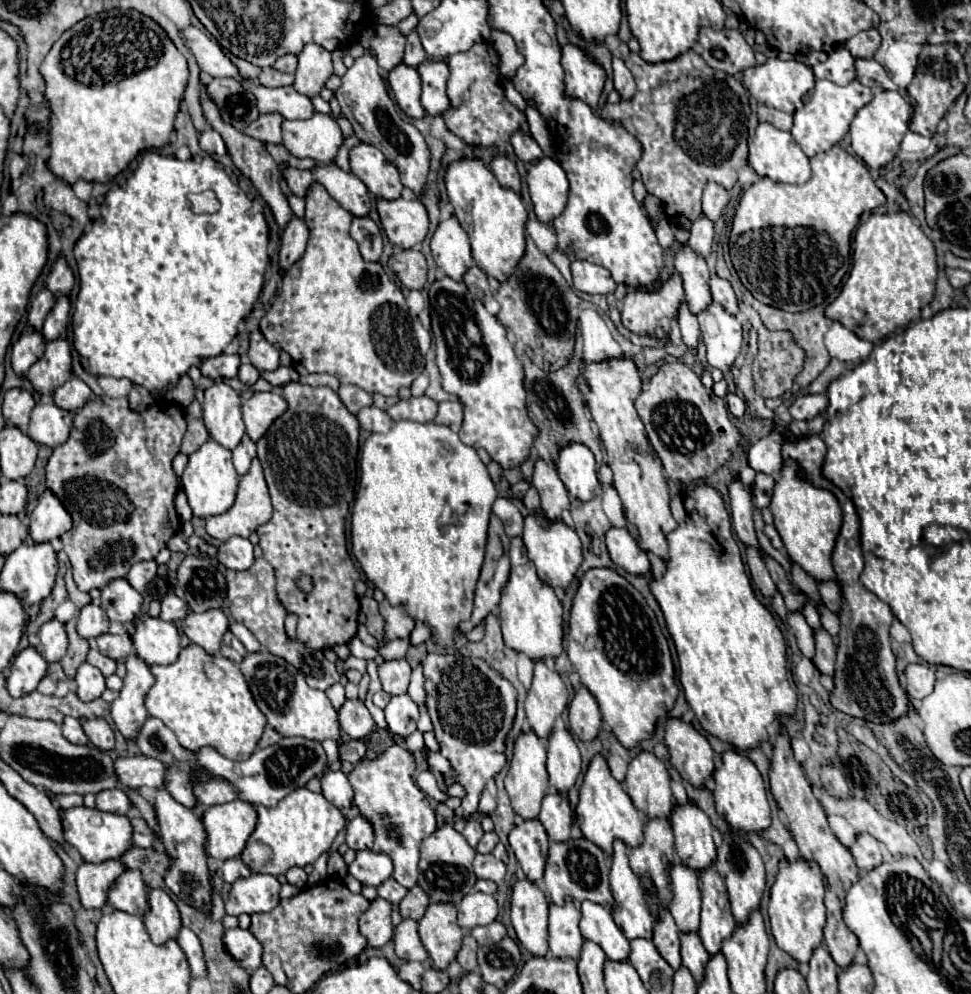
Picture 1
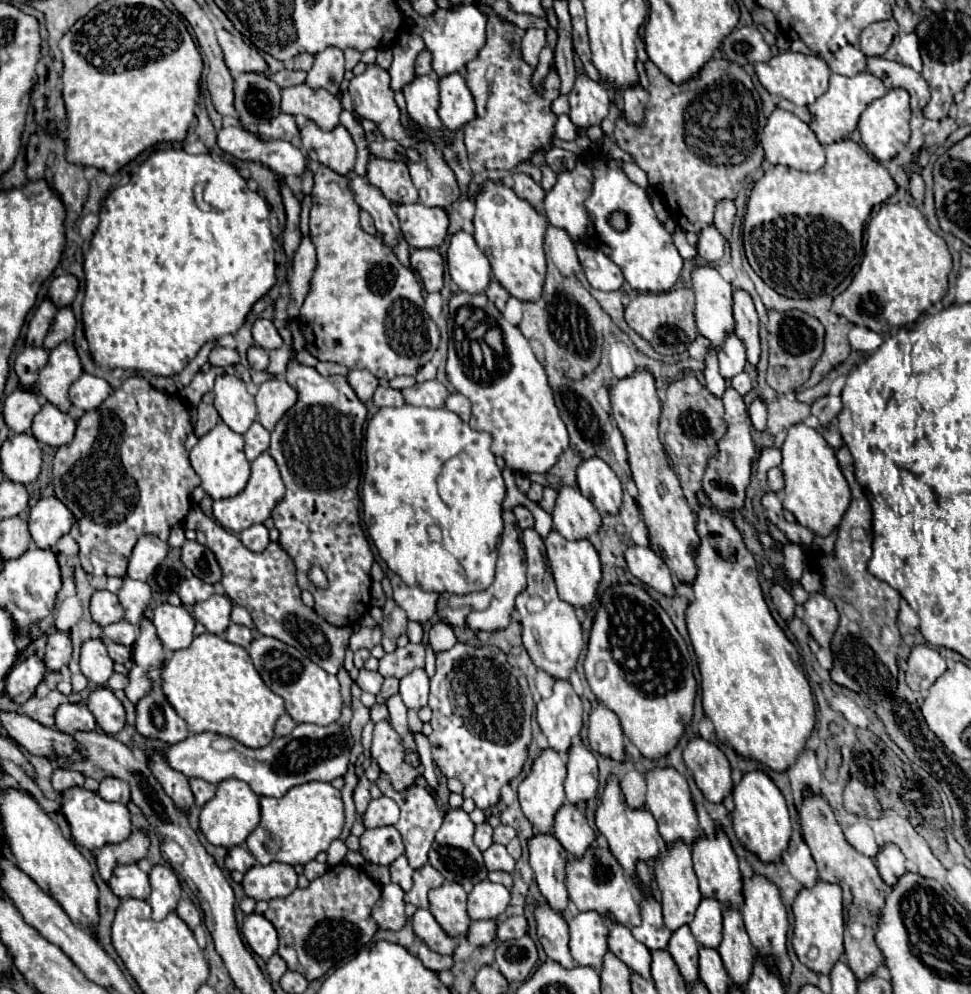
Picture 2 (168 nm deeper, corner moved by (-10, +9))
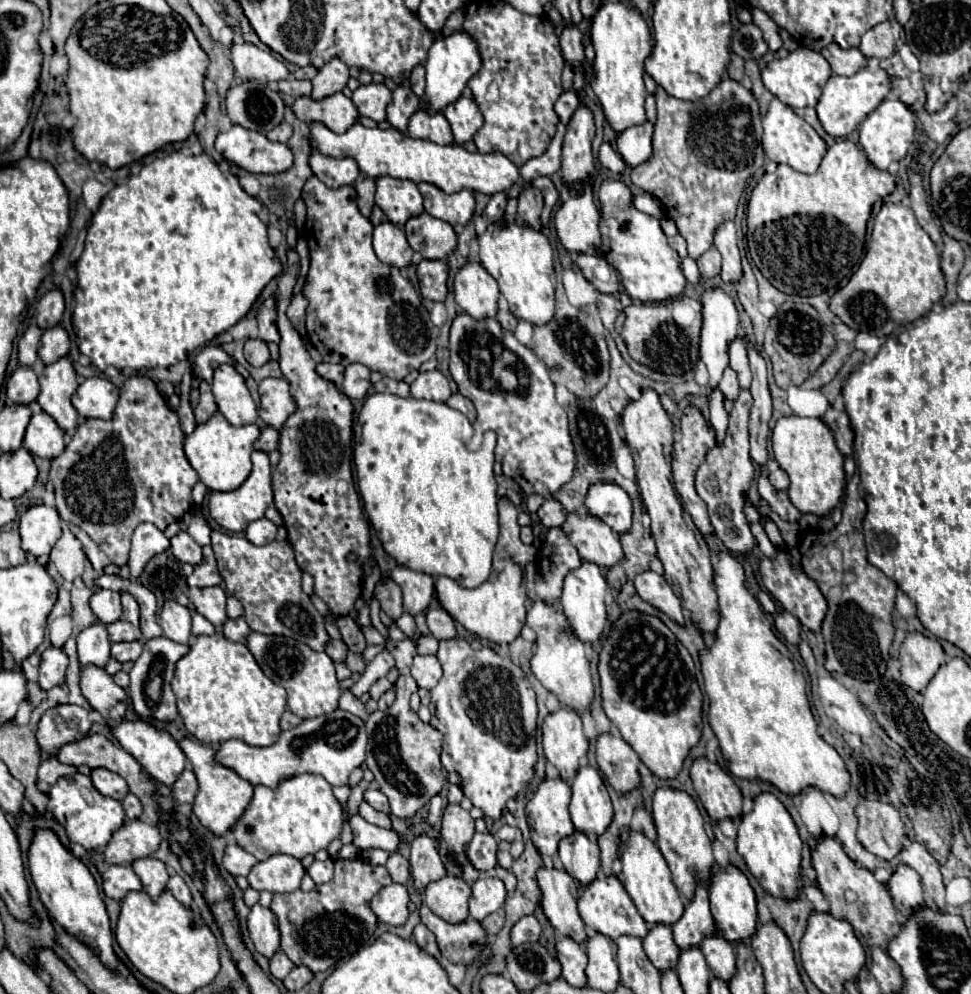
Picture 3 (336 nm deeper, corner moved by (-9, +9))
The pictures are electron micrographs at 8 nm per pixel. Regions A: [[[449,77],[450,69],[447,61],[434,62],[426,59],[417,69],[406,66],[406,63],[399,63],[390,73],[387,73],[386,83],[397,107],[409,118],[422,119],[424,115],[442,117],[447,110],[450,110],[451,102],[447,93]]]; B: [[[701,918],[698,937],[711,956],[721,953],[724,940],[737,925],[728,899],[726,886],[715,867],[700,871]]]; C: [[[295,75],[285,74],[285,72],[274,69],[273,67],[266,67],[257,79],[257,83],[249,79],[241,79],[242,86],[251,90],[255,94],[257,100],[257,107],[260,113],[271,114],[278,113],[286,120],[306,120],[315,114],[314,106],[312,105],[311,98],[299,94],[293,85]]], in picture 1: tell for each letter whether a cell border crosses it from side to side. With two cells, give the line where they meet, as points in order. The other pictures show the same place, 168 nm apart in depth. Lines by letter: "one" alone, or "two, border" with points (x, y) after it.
A: two, border (417, 69), (421, 86), (420, 103), (426, 114)
B: one
C: two, border (256, 83), (266, 87), (292, 85)

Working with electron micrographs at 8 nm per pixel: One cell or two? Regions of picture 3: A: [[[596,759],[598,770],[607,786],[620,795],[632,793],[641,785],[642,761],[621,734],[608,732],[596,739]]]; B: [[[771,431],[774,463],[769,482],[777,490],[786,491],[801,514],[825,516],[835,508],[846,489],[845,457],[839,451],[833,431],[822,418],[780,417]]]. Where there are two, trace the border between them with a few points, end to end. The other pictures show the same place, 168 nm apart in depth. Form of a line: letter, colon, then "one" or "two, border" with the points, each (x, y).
A: one
B: two, border (774, 464), (777, 464), (788, 476), (789, 484), (787, 490)

